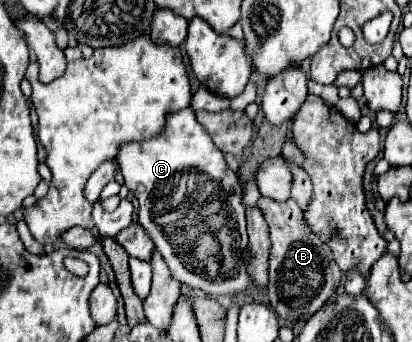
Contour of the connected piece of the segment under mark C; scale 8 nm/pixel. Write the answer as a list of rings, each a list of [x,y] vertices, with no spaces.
[[[191,108],[167,112],[167,122],[157,136],[141,142],[121,144],[115,162],[125,176],[127,188],[139,202],[139,224],[151,236],[175,278],[211,296],[237,296],[251,286],[251,278],[247,274],[247,260],[251,256],[247,256],[245,208],[241,204],[243,188],[237,174],[229,170],[225,156],[219,152],[219,148],[215,148],[211,136],[197,122]]]

